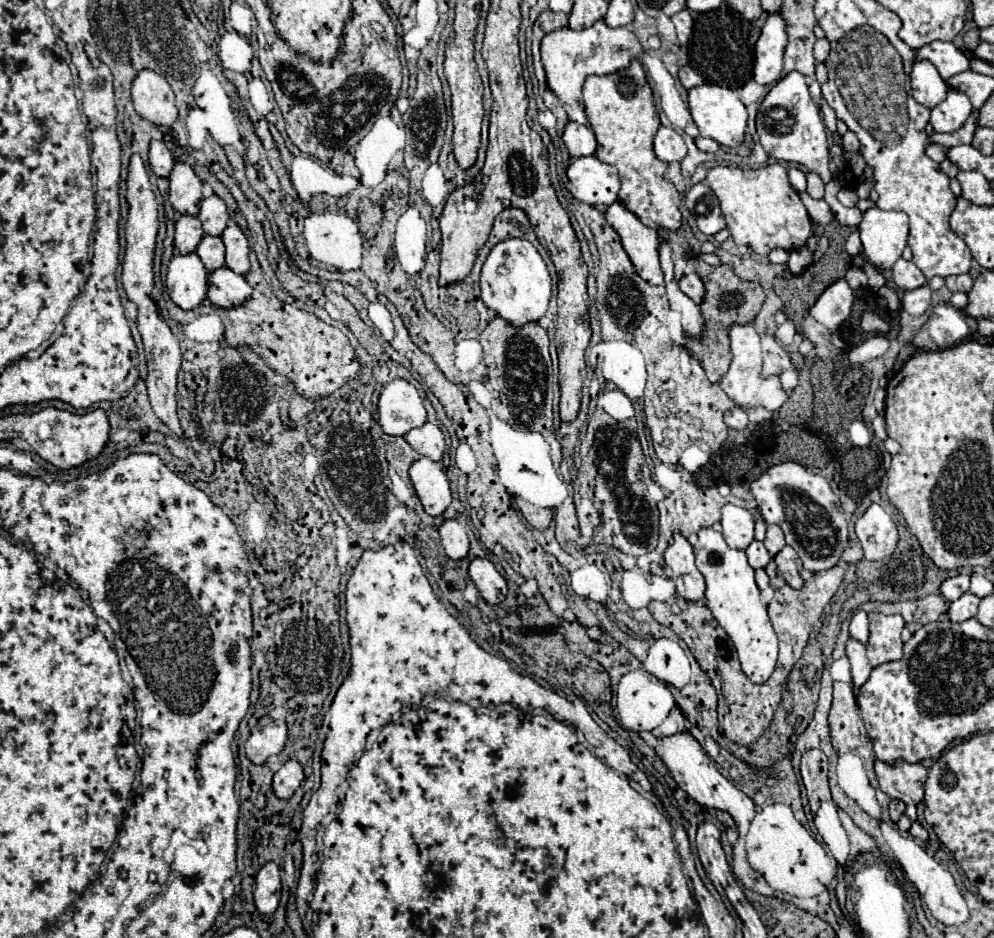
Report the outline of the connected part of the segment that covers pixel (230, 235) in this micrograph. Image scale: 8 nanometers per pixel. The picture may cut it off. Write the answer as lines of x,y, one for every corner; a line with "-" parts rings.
230,222
228,228
224,230
222,242
226,244
226,266
236,274
242,274
242,276
248,274
250,270
248,240
234,222

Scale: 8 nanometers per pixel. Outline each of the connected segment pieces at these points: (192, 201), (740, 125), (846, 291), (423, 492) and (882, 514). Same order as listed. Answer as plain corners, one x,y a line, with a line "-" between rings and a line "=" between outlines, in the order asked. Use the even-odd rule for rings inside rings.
176,162
170,176
170,202
178,214
196,216
200,208
202,180
194,174
192,166
186,162
=
702,84
702,86
690,88
688,90
688,110
690,110
692,120
696,122
696,126
700,130
700,136
712,138
718,144
728,146
728,148
740,146
744,142
748,112
734,90
722,88
718,84
=
840,278
820,294
820,298
808,308
808,314
828,330
836,330
850,316
853,301
852,288
=
420,458
412,462
408,474
426,514
440,516
452,502
450,484
442,470
442,464
=
872,504
864,516
858,518
856,536
864,548
866,560
882,560
892,556
898,542
896,522
878,504

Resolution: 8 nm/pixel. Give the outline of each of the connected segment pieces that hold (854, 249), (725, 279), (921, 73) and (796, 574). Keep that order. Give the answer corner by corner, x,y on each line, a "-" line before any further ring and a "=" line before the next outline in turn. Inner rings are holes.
858,230
852,232
846,240
845,250
850,256
860,254
862,243
=
702,260
694,262
696,266
696,274
702,278
706,294
704,300
700,302
700,312
704,318
704,328
706,332
702,334
700,340
690,340
686,338
686,348
688,352
700,360
706,376
710,382
718,382
730,366
730,340
728,340
728,328
732,324
750,324
754,322
754,318
760,312
760,304
762,304
762,288
756,282
742,282
734,270
730,266
708,266
-
750,298
758,298
756,302
=
916,62
910,72
910,78
912,78
912,96
918,104
932,110
946,98
946,84
930,62
=
784,546
776,556
776,566
778,566
778,572
782,574
782,578
786,580
788,586
792,586
794,590
802,588
804,580
802,580
802,560
798,558
798,554
790,548
790,546

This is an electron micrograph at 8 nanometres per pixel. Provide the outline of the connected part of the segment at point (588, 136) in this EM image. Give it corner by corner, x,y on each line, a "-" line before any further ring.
568,122
564,128
564,134
562,134
562,140
566,144
566,150
574,158
592,156
596,152
596,136
588,126

